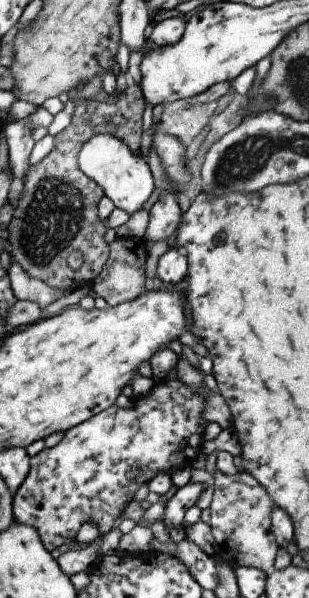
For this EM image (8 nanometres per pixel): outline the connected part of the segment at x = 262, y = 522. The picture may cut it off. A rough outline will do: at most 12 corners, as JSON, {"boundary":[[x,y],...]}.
{"boundary":[[215,468],[209,525],[235,568],[270,575],[276,507],[246,471]]}

